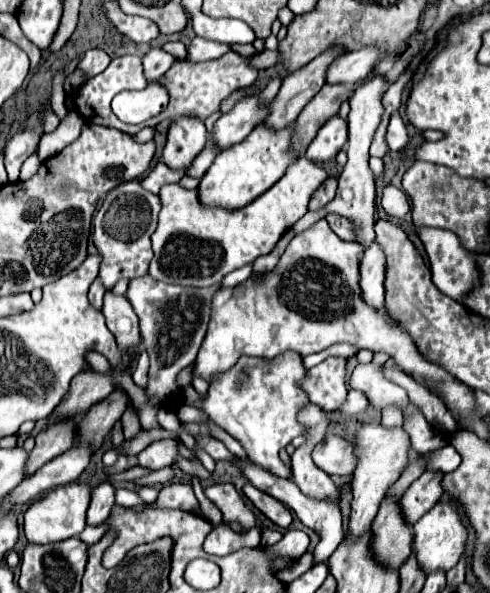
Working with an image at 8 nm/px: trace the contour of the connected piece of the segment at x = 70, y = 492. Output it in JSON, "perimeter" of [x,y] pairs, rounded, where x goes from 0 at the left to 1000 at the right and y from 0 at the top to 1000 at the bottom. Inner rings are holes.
{"perimeter":[[[141,815],[141,818],[124,818],[108,828],[100,828],[88,838],[80,838],[76,845],[67,845],[59,852],[59,858],[51,862],[51,885],[47,885],[59,916],[108,916],[108,912],[157,906],[178,885],[173,862],[182,855],[182,828],[186,828],[186,821],[178,821],[178,818]]]}

